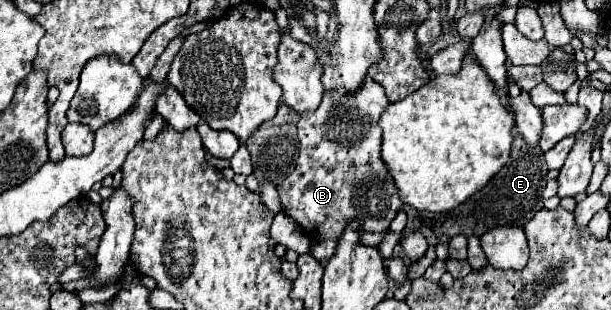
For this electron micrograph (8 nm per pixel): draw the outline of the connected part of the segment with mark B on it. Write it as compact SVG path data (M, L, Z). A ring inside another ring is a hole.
M369 79L361 85L361 89L353 95L343 95L343 91L333 89L323 95L321 105L313 113L301 115L297 129L299 129L299 159L295 165L295 171L277 185L283 211L295 219L309 239L323 241L323 239L337 239L345 227L347 221L359 217L361 219L361 231L387 231L389 223L401 209L401 199L397 193L397 187L381 161L381 129L377 125L381 111L389 105L389 99L383 91L383 87Z

